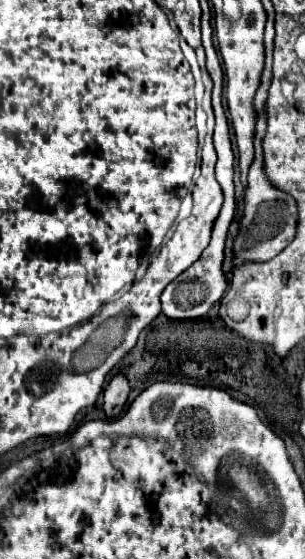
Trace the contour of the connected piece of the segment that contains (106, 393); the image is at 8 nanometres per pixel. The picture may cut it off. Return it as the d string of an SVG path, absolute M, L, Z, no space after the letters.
M117 374L109 384L107 388L103 390L103 412L109 420L113 418L119 418L121 412L123 412L123 406L129 398L129 382L123 374Z

